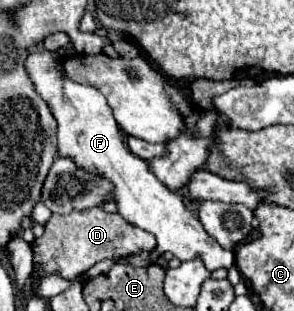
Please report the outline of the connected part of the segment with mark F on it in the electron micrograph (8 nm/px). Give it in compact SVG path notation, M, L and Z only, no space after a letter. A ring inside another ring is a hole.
M34 52L26 60L26 70L30 80L36 86L36 92L50 104L52 114L58 122L58 152L60 156L70 156L78 166L90 170L92 174L100 174L114 182L114 200L120 216L154 234L158 240L158 252L172 252L180 262L200 258L206 270L214 272L218 268L230 270L234 266L234 250L222 248L210 234L206 234L202 222L190 212L182 196L170 192L158 178L148 170L146 162L134 156L122 138L118 124L114 122L112 110L106 104L106 98L92 86L74 84L58 70L60 56L56 52Z

